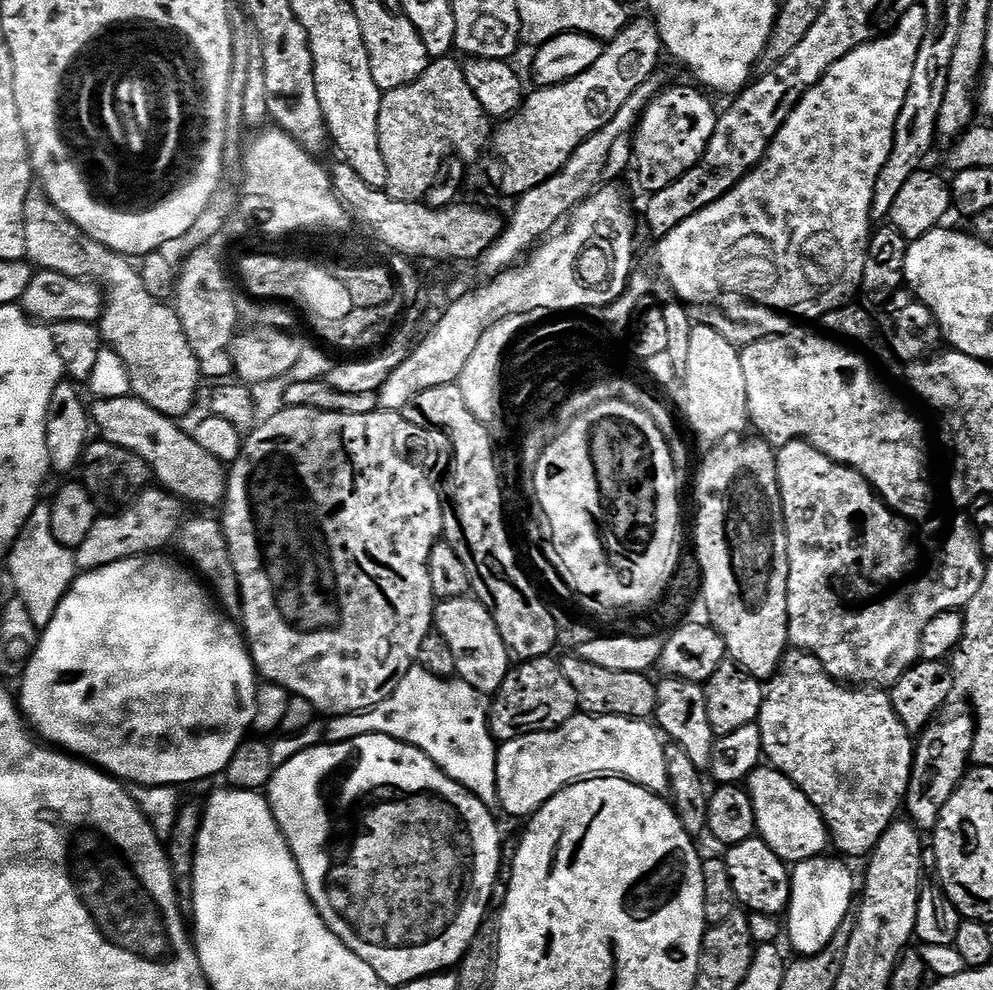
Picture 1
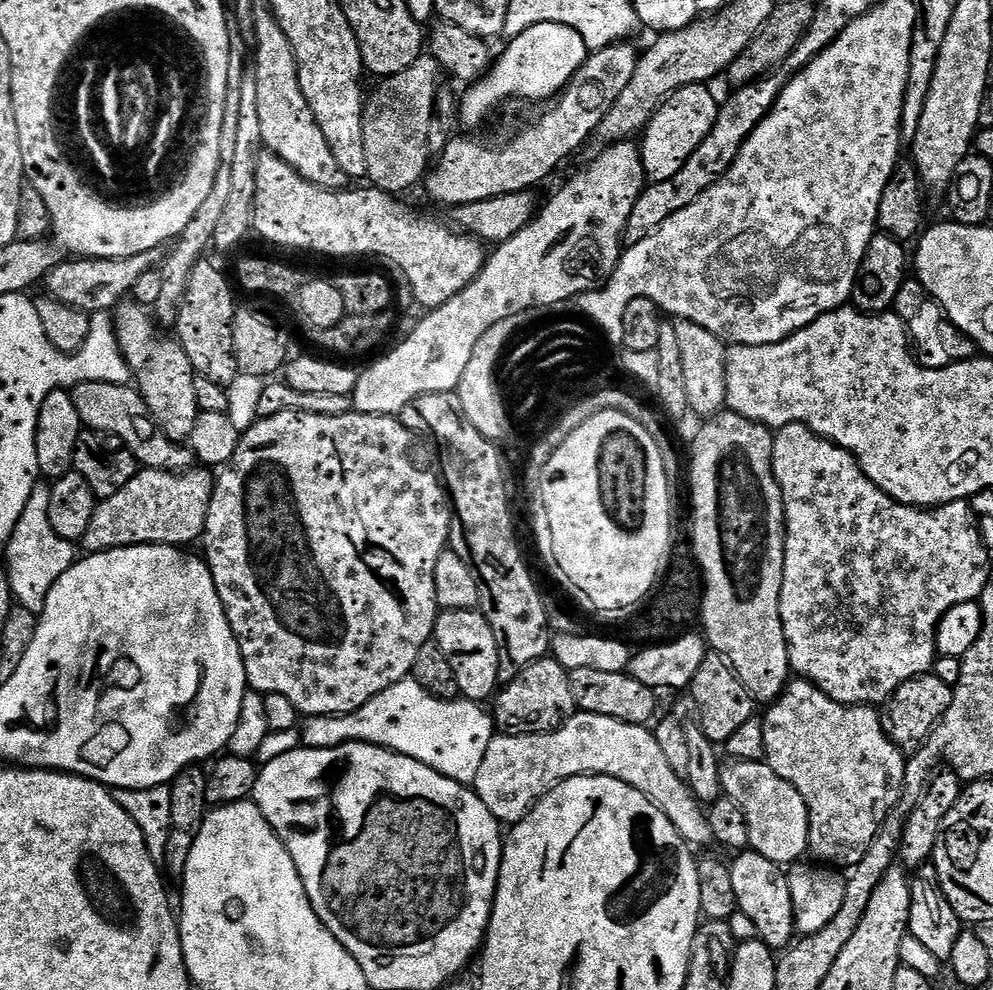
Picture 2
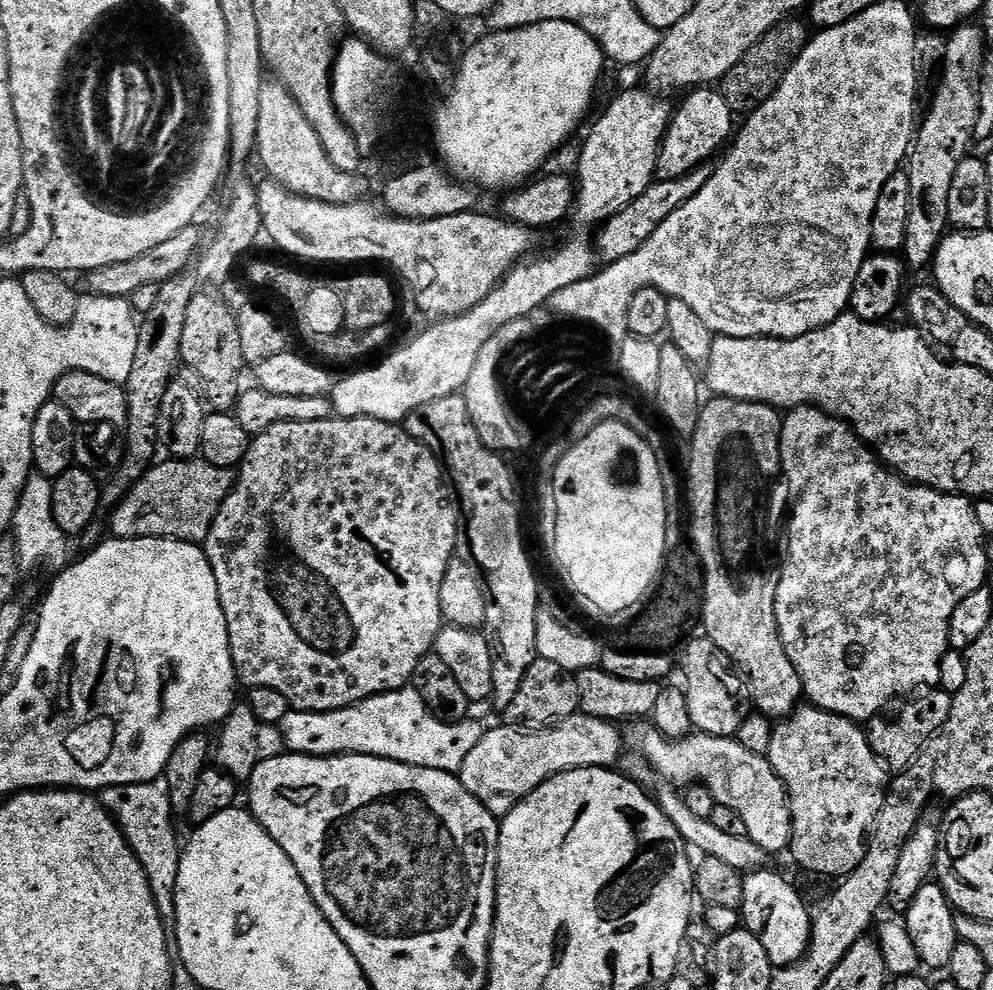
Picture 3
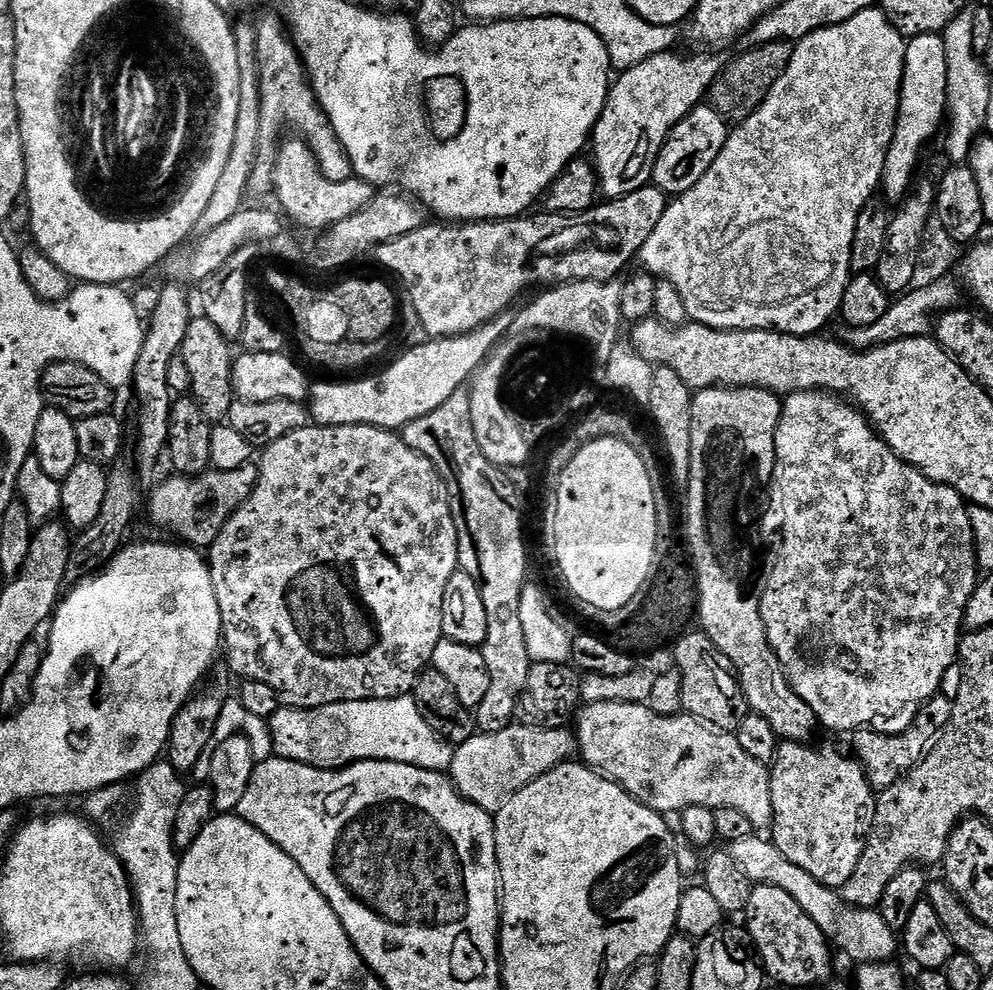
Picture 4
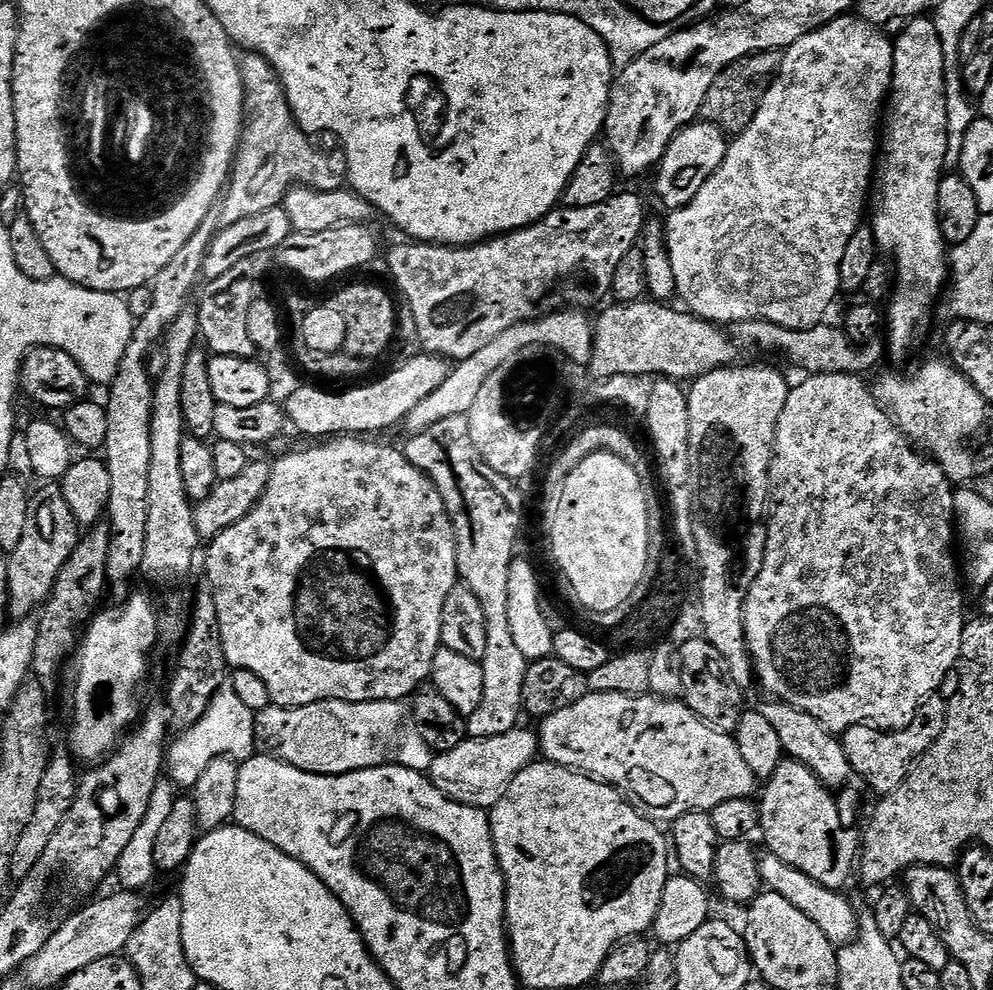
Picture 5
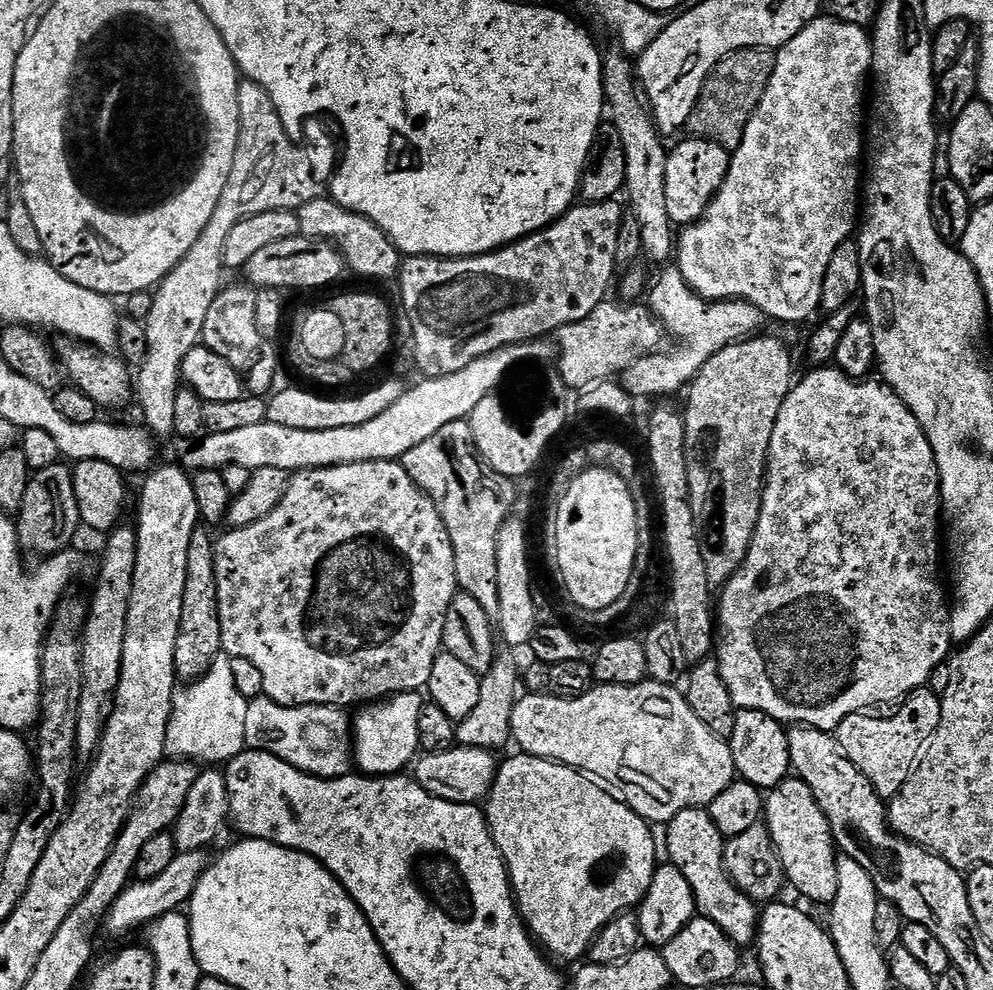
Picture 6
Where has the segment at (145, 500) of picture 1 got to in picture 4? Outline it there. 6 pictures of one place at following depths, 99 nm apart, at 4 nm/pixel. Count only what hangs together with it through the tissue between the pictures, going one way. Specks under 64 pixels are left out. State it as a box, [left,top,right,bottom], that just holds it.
[148,462,257,550]

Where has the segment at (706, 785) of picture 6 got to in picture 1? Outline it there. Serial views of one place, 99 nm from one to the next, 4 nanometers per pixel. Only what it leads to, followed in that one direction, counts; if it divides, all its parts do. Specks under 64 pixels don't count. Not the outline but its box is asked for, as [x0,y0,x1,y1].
[746,766,830,866]

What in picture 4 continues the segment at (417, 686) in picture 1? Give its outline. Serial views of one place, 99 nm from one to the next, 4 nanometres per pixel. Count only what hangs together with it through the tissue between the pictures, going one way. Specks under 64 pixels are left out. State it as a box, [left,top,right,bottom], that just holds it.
[268,695,453,772]

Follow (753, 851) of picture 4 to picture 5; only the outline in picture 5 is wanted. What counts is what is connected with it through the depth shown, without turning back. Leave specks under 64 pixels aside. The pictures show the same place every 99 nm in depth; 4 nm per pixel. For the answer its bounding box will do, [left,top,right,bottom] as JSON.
[760,854,858,946]

